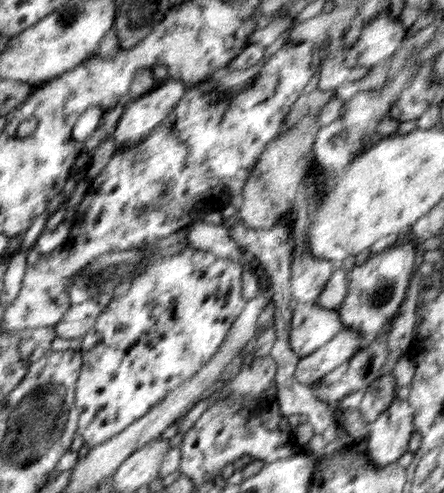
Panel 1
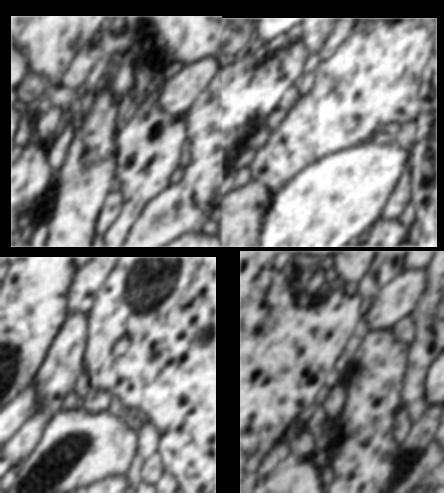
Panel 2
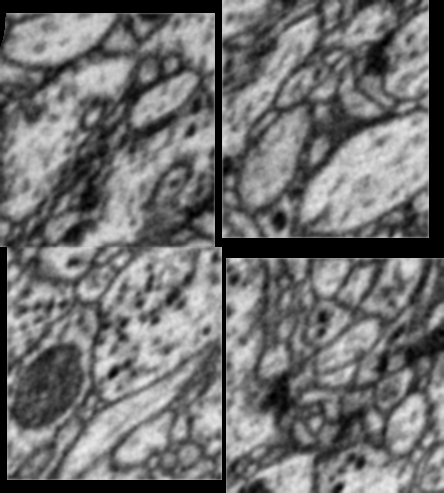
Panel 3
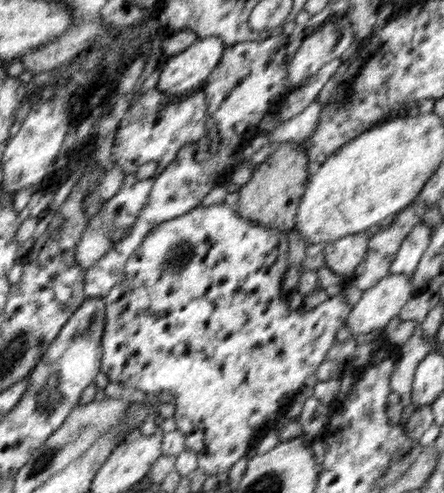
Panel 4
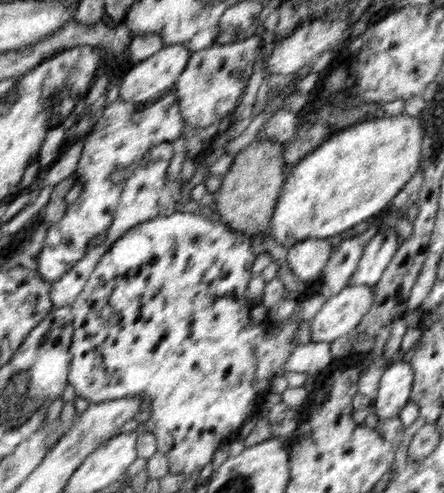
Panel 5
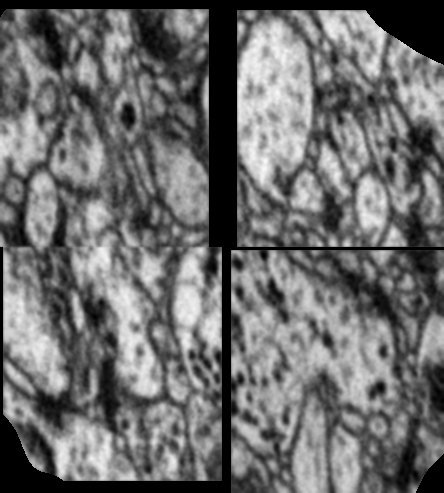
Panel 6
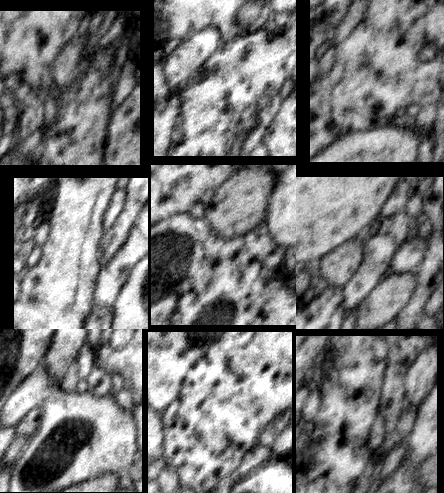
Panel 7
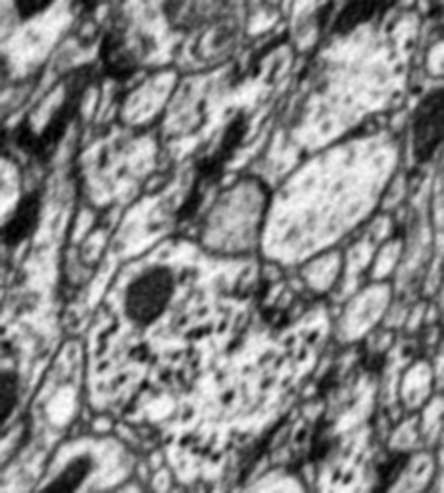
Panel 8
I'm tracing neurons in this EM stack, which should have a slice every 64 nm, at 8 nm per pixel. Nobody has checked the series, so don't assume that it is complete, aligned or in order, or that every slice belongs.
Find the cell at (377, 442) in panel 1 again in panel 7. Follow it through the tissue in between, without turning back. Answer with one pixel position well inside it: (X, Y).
(425, 370)

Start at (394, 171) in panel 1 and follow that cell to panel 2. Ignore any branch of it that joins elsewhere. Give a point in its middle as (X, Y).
(327, 203)

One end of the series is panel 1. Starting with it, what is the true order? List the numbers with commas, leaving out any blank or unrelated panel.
1, 3, 6, 5, 4, 8, 2, 7

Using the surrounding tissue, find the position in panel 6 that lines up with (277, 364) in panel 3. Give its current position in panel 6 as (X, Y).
(339, 283)

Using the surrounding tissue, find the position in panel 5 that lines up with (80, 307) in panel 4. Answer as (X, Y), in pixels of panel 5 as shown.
(50, 313)

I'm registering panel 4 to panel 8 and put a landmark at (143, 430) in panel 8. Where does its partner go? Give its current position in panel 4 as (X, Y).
(158, 393)

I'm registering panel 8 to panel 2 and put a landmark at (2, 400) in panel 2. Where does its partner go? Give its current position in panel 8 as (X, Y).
(7, 422)

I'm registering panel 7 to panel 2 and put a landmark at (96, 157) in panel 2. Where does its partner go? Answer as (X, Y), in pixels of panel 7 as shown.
(78, 152)

